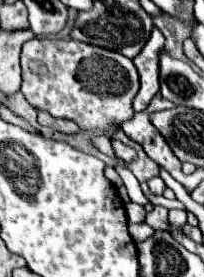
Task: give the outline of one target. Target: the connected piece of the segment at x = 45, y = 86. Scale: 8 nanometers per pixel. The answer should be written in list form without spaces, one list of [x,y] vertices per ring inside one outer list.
[[[32,39],[22,47],[22,93],[28,103],[36,109],[48,111],[52,117],[70,119],[80,129],[86,131],[114,131],[118,125],[134,117],[132,101],[140,89],[140,77],[132,63],[132,59],[120,55],[118,51],[110,51],[104,47],[96,47],[92,43],[82,43],[74,39]]]

